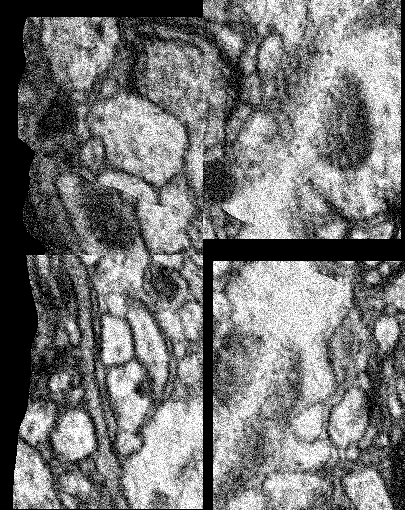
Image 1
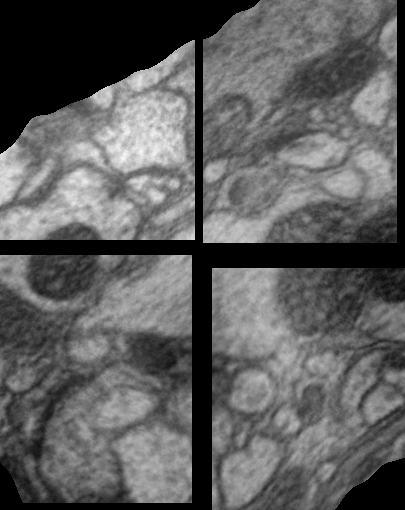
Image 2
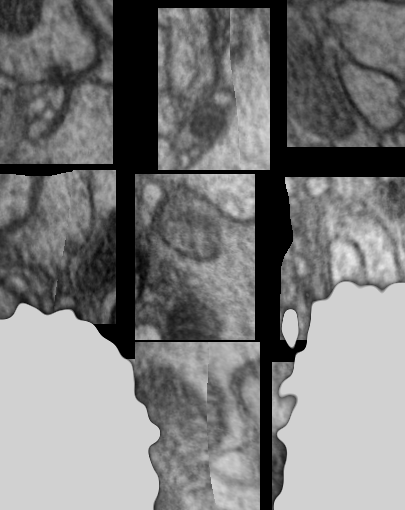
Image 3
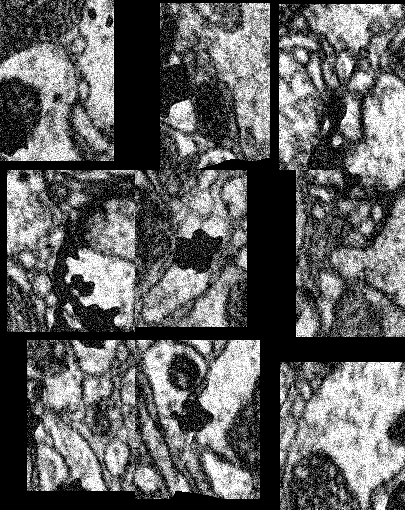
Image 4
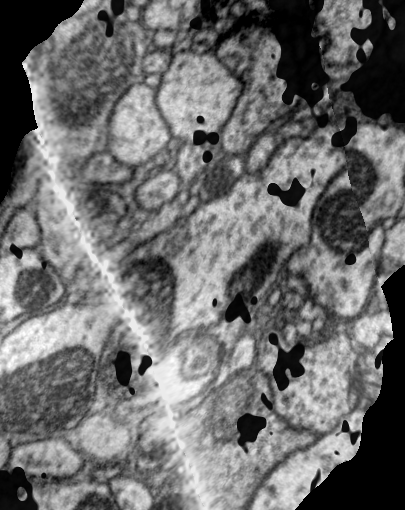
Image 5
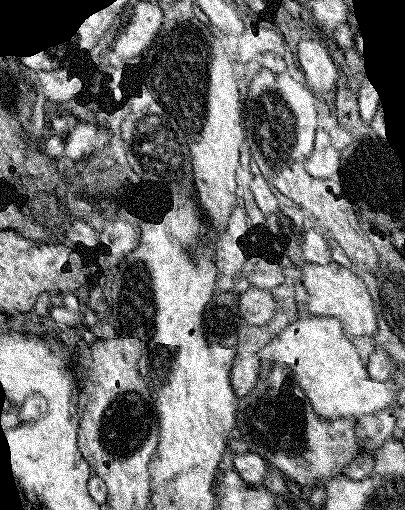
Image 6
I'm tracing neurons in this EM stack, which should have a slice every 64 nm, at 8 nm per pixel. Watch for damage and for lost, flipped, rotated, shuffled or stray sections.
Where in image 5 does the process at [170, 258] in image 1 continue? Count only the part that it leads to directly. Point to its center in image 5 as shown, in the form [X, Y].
[105, 170]

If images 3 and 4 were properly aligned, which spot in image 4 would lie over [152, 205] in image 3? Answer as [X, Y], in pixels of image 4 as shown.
[333, 301]

